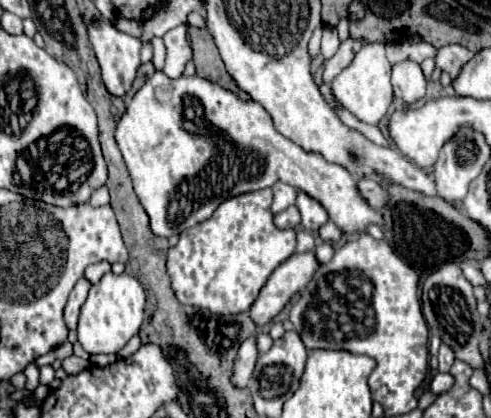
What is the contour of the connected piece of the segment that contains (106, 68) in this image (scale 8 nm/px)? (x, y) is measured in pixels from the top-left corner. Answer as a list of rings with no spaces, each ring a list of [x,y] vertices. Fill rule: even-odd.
[[[95,20],[89,24],[89,40],[101,66],[103,82],[113,96],[123,96],[137,74],[141,64],[139,50],[141,40],[119,32],[107,20]]]

